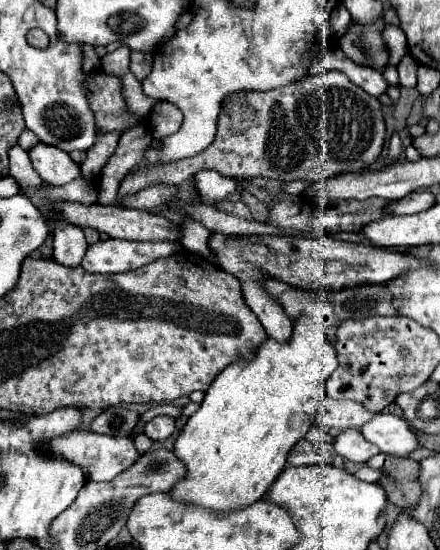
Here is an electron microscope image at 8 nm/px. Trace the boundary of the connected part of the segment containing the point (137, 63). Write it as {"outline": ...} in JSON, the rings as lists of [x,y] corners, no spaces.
{"outline":[[[132,51],[130,55],[130,71],[136,75],[136,79],[144,79],[150,73],[152,67],[152,55],[150,53],[140,53],[140,51]]]}

